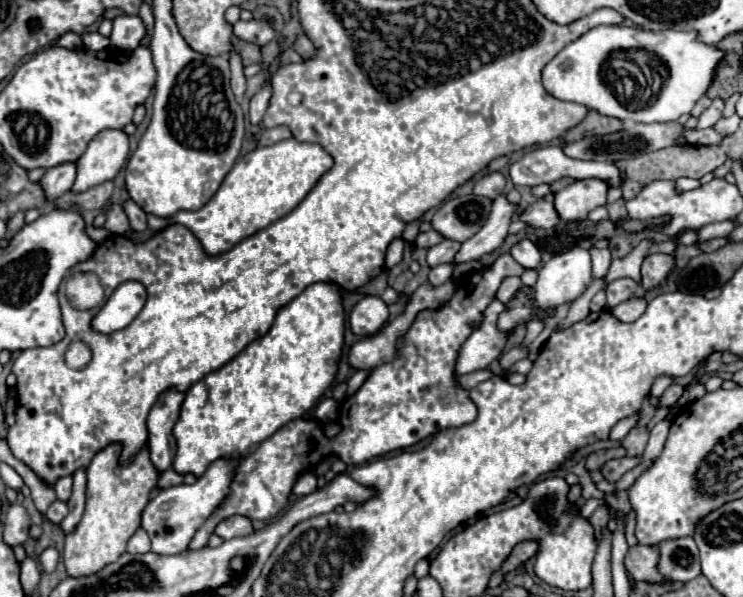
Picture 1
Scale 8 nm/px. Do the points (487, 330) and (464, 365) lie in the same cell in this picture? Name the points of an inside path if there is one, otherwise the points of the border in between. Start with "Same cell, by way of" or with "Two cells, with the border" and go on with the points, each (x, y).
Same cell, by way of (490, 339), (483, 347)

